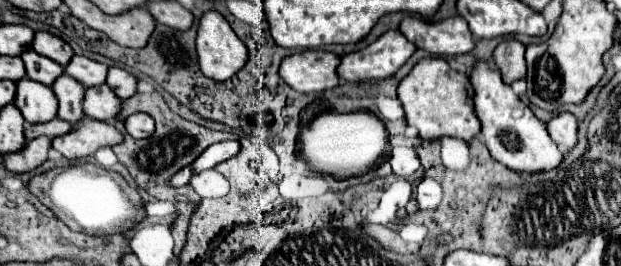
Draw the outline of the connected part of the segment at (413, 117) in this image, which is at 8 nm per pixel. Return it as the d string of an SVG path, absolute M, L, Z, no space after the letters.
M442 57L420 59L398 83L398 99L402 101L406 123L416 127L422 139L440 139L442 135L452 135L468 141L480 133L480 121L472 109L472 87L468 75L450 69Z

